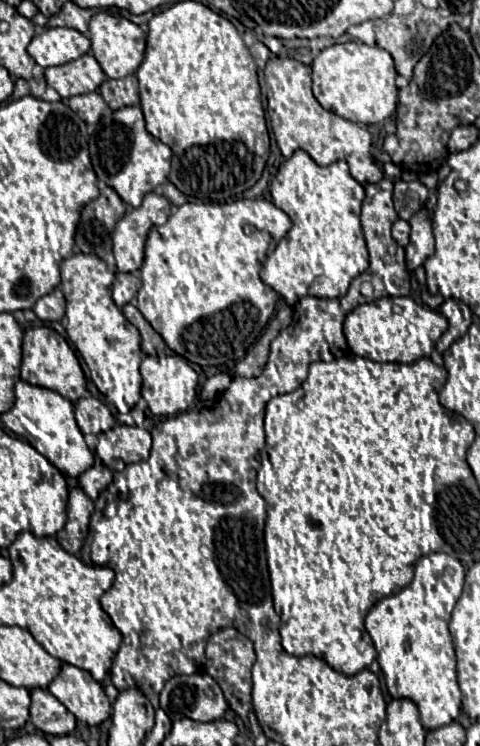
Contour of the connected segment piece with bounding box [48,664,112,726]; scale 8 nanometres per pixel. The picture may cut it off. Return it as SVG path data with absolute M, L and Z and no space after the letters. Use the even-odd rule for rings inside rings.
M64 664L60 676L50 684L52 692L86 726L100 726L112 718L112 702L100 682L86 670Z

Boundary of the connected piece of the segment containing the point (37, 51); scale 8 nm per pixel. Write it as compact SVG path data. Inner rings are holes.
M46 28L28 44L28 54L42 68L78 60L90 50L90 40L74 28Z

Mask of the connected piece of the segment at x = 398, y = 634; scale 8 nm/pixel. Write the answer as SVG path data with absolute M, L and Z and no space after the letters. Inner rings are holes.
M434 552L422 556L414 568L414 580L394 596L372 606L366 616L366 630L378 652L378 664L392 698L410 698L420 710L426 730L450 724L460 714L460 688L456 682L456 656L448 622L464 586L460 560Z

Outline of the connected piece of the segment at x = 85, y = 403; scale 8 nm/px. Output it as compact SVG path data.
M92 396L80 398L78 404L74 406L74 412L82 434L102 434L106 424L108 428L114 426L114 418L110 410L98 398L92 398Z

